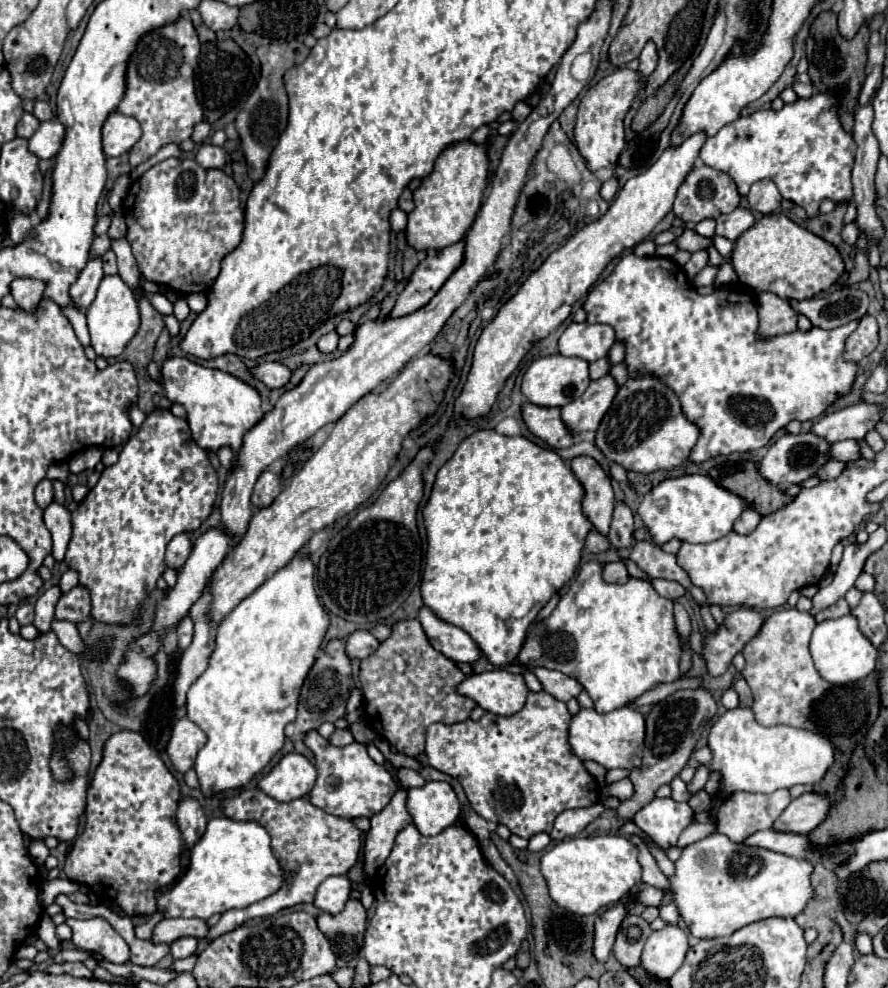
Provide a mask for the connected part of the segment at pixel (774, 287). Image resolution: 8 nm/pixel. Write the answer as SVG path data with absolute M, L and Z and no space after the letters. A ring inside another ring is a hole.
M784 214L762 216L734 244L730 262L740 282L752 292L774 292L784 300L806 300L830 290L844 274L844 262L838 250L826 240L800 228Z

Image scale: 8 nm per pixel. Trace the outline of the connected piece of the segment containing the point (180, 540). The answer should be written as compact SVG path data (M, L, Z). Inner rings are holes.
M186 532L176 534L166 548L166 566L178 570L186 562L186 556L190 554L190 548L192 548L192 542L190 542L188 534Z

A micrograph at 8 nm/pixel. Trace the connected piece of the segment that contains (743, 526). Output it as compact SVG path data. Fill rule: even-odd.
M750 506L748 508L744 508L744 512L742 512L742 516L734 522L734 532L738 532L738 534L750 534L756 526L758 526L758 522L760 522L760 514L756 514Z

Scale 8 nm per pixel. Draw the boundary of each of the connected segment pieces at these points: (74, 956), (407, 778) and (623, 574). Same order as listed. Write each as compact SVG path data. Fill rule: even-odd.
M61 949L52 960L56 964L62 964L62 962L82 962L86 958L90 958L88 952L82 952L78 949Z
M400 768L398 770L398 782L406 790L408 788L416 788L416 786L424 786L424 778L416 770L408 770L408 768Z
M620 560L606 564L602 576L604 576L606 582L614 582L614 584L626 584L626 580L630 578L630 574L626 570L626 564L620 562Z

